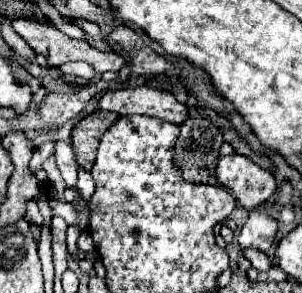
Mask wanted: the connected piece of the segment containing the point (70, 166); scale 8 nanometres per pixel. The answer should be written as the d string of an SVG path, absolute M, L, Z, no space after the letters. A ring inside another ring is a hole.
M56 142L56 152L54 152L54 156L56 156L56 162L58 162L58 168L60 168L60 172L62 172L62 178L64 178L64 182L70 186L70 188L74 188L76 186L76 168L78 168L78 164L76 164L76 160L74 160L74 152L72 152L72 146L68 144L68 142Z

